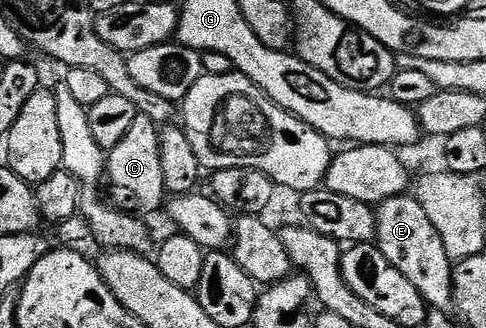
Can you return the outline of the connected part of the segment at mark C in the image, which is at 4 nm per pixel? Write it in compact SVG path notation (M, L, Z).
M137 115L127 129L123 141L107 152L107 183L113 186L116 202L123 205L129 214L150 217L167 203L167 192L163 181L163 161L159 158L161 127L151 117Z

